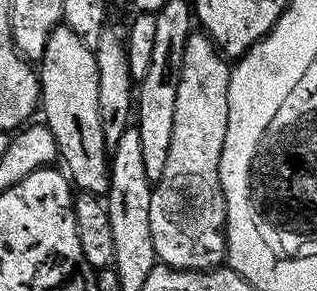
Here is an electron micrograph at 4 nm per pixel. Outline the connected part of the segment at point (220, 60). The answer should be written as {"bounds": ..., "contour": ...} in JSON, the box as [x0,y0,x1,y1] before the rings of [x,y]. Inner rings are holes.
{"bounds":[150,34,230,270],"contour":[[[189,34],[182,52],[178,100],[174,100],[170,156],[166,156],[162,180],[154,183],[150,196],[150,236],[154,236],[154,252],[163,265],[175,270],[215,270],[226,258],[226,204],[218,176],[218,160],[222,160],[222,144],[226,144],[229,88],[230,66],[225,55],[216,49],[207,34]]]}

